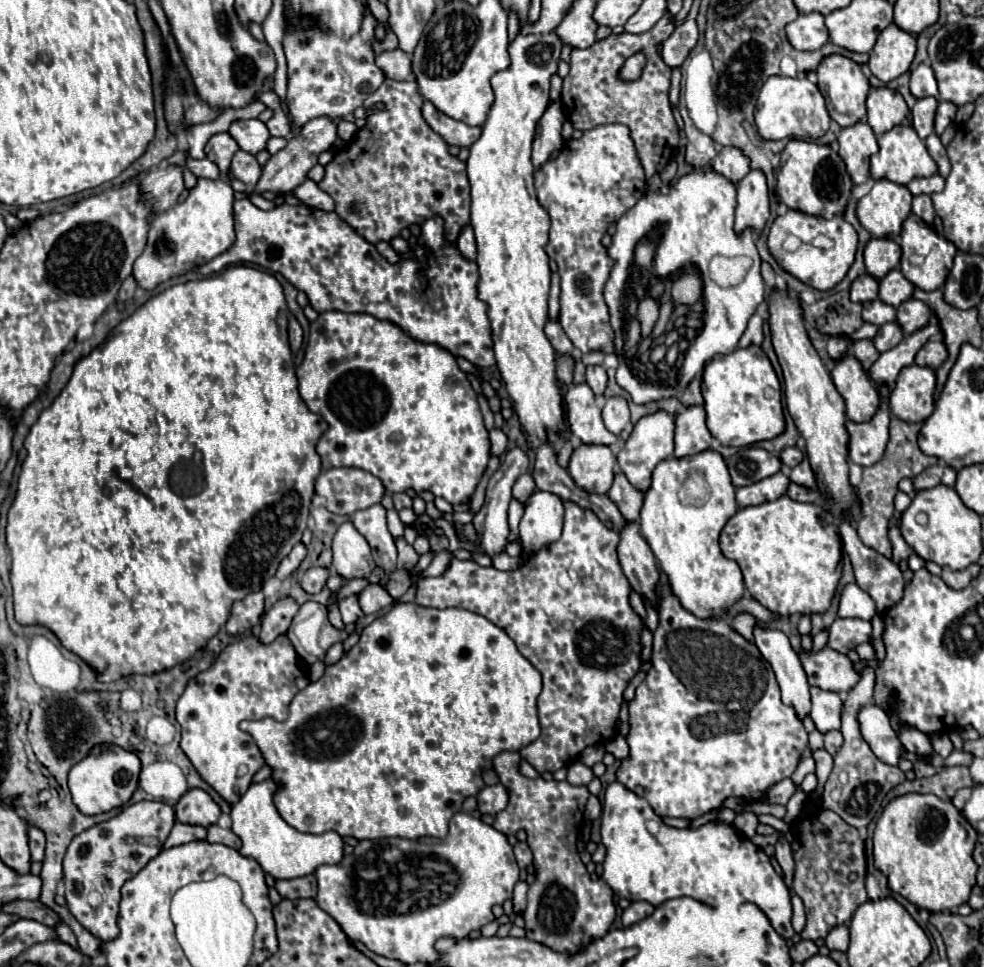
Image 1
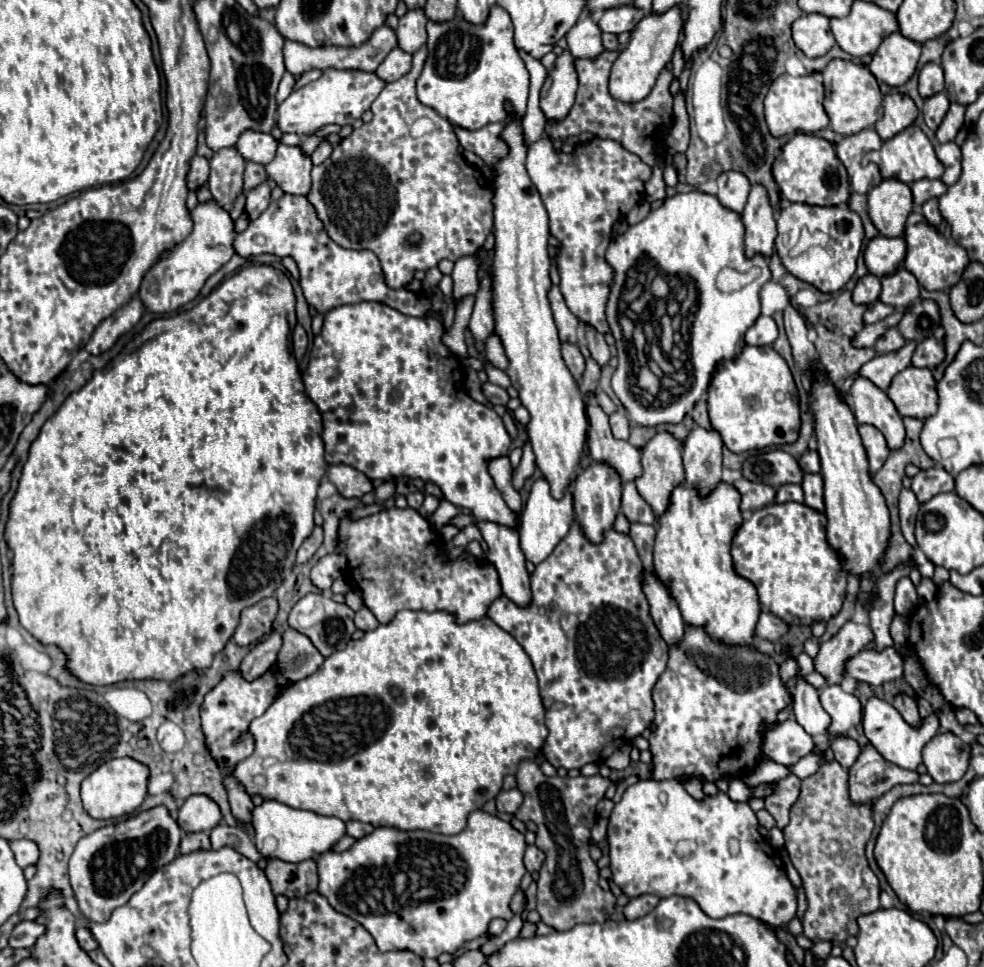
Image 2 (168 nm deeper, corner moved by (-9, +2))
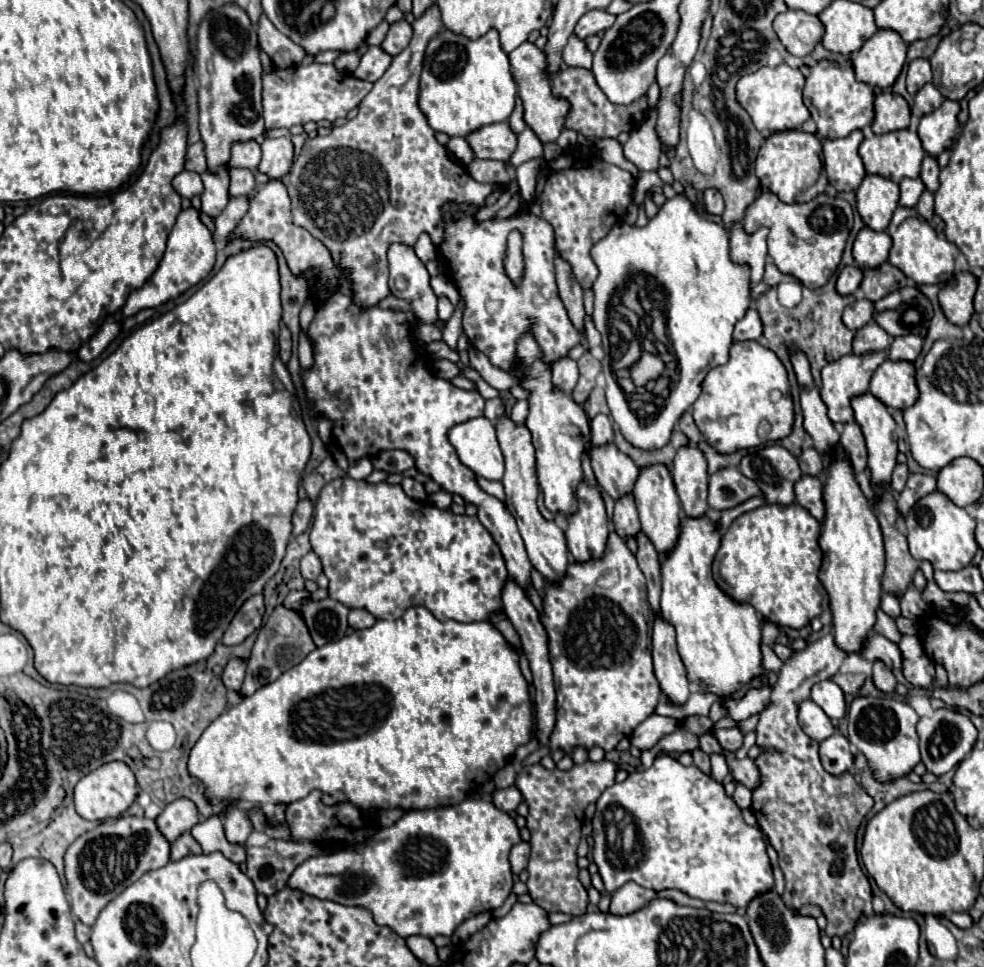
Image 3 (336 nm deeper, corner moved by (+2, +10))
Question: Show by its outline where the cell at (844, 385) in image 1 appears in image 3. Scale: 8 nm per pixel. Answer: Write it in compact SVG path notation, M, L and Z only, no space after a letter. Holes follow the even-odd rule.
M871 392L855 396L851 400L855 420L863 430L867 452L869 452L869 470L873 484L889 482L893 468L897 466L897 424L891 418L889 410L881 400Z

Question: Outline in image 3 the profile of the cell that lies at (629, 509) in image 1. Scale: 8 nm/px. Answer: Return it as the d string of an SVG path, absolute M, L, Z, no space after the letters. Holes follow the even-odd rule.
M625 494L615 500L615 514L613 514L613 526L615 532L625 538L625 536L635 536L641 530L639 516L637 516L637 506L631 494Z

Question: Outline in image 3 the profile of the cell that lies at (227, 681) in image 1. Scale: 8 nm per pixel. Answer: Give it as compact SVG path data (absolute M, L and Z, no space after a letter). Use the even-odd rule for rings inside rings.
M229 808L225 814L225 836L229 842L245 844L247 836L251 832L251 822L247 814L239 808Z

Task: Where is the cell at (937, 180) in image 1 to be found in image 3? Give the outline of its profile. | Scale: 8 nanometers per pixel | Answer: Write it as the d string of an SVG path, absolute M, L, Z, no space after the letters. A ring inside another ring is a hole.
M905 178L901 180L901 198L899 198L899 206L909 206L913 208L921 196L921 192L925 192L925 184L921 178Z

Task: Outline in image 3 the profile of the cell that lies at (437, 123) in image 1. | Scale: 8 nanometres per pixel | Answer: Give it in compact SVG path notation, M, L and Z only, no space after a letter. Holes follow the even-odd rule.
M495 122L481 126L465 136L469 148L475 158L491 158L491 160L509 160L517 146L517 136L509 130L507 122Z

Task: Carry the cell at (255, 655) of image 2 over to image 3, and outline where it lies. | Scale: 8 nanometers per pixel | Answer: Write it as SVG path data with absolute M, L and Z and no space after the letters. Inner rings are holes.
M245 658L229 660L229 664L225 666L225 672L223 672L223 684L229 690L239 690L243 684L243 678L245 678L245 668L247 668Z

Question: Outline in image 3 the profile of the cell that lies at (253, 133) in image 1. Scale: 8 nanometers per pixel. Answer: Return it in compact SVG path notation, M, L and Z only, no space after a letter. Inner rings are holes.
M247 140L247 142L237 142L237 144L233 144L229 166L249 168L249 170L255 172L259 160L261 160L261 146L259 146L255 140Z

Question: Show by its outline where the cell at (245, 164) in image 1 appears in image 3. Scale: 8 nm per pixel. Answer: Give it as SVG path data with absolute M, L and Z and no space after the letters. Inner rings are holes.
M229 168L229 178L231 178L229 186L231 198L251 194L251 190L255 188L255 174L249 168Z

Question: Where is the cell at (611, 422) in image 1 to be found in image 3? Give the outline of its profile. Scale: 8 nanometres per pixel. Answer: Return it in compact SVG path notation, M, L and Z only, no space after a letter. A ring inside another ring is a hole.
M597 414L595 418L591 418L589 426L591 426L591 440L595 446L601 446L613 440L613 422L607 414Z

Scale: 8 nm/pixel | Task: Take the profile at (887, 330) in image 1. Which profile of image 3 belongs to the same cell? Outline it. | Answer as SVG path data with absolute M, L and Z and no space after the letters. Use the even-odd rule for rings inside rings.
M869 322L863 328L855 332L853 338L853 354L865 354L865 352L875 352L875 350L887 350L891 344L891 336L877 324Z

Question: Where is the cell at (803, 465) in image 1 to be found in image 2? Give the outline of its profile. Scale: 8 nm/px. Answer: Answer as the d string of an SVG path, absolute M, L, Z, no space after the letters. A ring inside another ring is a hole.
M804 474L802 490L804 490L804 504L818 512L824 512L824 480L822 480L822 476Z

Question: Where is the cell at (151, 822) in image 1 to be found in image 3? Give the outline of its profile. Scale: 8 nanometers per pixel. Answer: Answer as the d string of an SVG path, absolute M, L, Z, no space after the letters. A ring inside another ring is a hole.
M119 816L113 820L99 822L93 830L81 834L65 852L65 880L73 916L79 918L83 924L93 926L97 914L105 908L107 902L111 902L119 892L123 892L129 884L133 884L141 874L161 868L167 862L169 862L169 842L165 840L165 836L161 836L155 820L143 816Z

